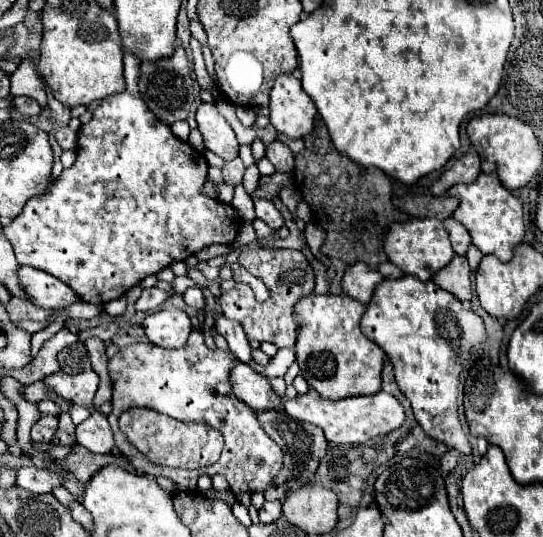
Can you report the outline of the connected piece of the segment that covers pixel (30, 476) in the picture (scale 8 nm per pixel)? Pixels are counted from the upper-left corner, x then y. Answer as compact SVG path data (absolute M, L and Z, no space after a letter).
M20 467L16 471L16 485L32 493L50 493L56 485L62 485L62 475L38 467Z

